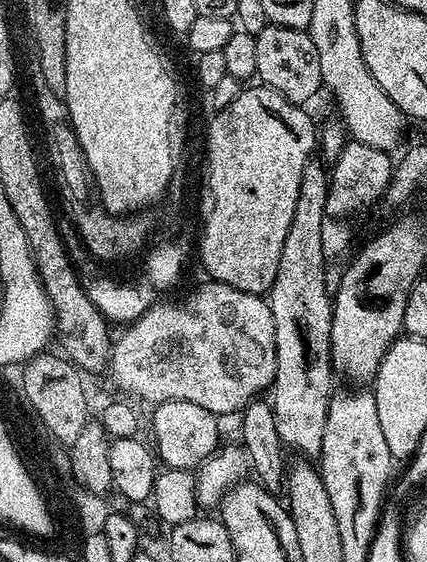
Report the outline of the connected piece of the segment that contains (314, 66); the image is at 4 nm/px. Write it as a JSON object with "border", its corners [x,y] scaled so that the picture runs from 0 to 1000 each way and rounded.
{"border":[[[628,44],[597,64],[597,78],[602,80],[597,130],[614,153],[635,155],[649,165],[658,165],[658,173],[667,173],[679,183],[703,187],[719,187],[719,181],[745,162],[759,160],[752,107],[742,101],[742,85],[735,84],[719,55]]]}

